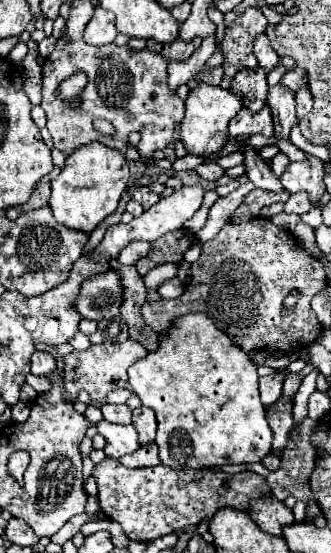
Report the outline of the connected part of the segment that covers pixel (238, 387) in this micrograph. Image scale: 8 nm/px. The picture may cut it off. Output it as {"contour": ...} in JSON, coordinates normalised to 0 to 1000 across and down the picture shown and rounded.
{"contour":[[[562,568],[550,571],[550,579],[538,575],[526,582],[526,590],[514,593],[514,600],[502,608],[483,608],[483,626],[471,637],[447,637],[447,644],[435,651],[417,651],[411,658],[399,658],[387,665],[387,680],[393,680],[393,698],[399,698],[399,709],[429,723],[435,734],[459,738],[471,745],[471,756],[477,756],[477,781],[471,781],[471,803],[483,810],[483,835],[495,843],[514,843],[526,850],[556,850],[556,846],[671,846],[683,839],[767,839],[767,835],[785,835],[804,821],[816,821],[822,814],[822,778],[816,778],[816,767],[804,759],[804,738],[798,731],[785,727],[779,720],[779,669],[773,662],[755,655],[755,644],[737,640],[725,629],[701,626],[695,611],[665,600],[640,579],[616,568]]]}

